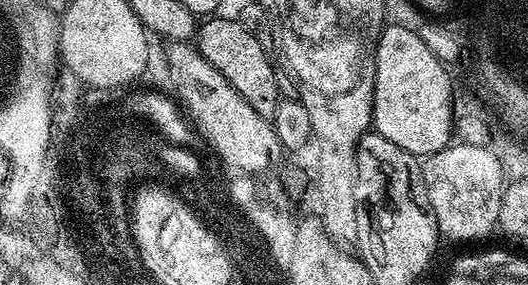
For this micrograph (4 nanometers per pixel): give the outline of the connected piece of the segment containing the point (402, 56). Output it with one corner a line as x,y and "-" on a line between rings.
386,26
377,40
372,130
418,157
434,155
450,146
454,138
455,97
447,72
446,65
431,53
412,26

